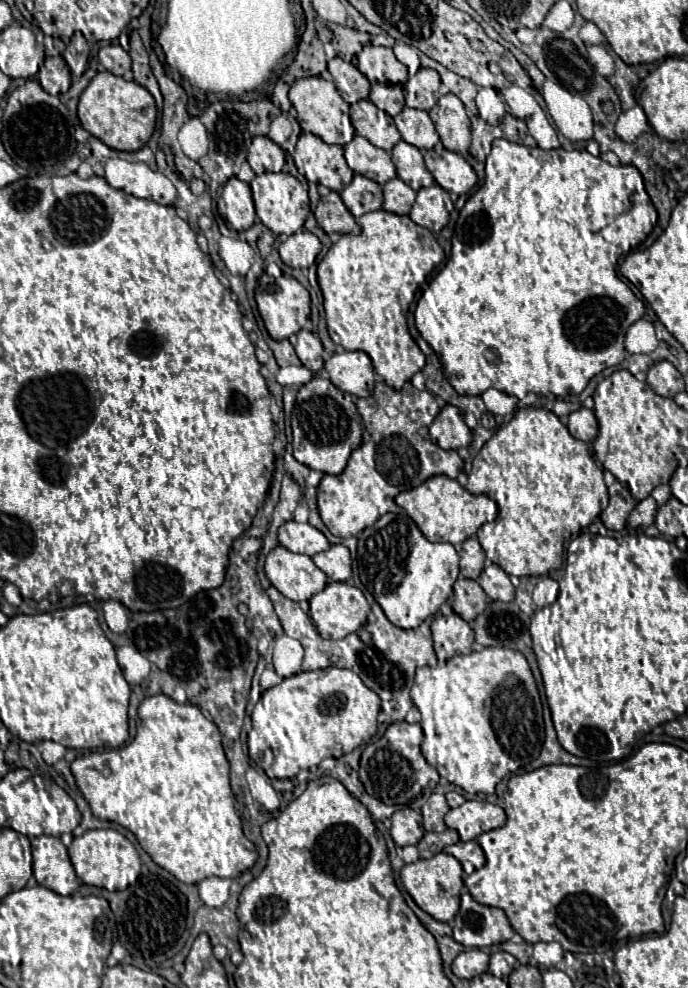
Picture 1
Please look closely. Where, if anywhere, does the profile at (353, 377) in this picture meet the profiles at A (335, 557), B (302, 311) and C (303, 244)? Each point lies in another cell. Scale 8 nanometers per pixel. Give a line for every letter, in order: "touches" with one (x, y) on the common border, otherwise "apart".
A: apart
B: apart
C: apart

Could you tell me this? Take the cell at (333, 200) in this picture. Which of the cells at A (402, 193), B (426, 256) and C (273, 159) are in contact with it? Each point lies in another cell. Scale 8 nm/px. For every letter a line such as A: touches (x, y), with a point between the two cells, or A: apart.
A: apart
B: touches (352, 234)
C: apart

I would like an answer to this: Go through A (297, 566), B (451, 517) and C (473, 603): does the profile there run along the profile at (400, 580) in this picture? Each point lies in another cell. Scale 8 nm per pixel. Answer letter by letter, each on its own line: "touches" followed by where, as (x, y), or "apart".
A: apart
B: touches (423, 533)
C: touches (452, 588)

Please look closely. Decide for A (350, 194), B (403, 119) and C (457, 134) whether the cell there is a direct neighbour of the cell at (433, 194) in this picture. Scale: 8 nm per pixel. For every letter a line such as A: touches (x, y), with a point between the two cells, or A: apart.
A: apart
B: apart
C: apart

